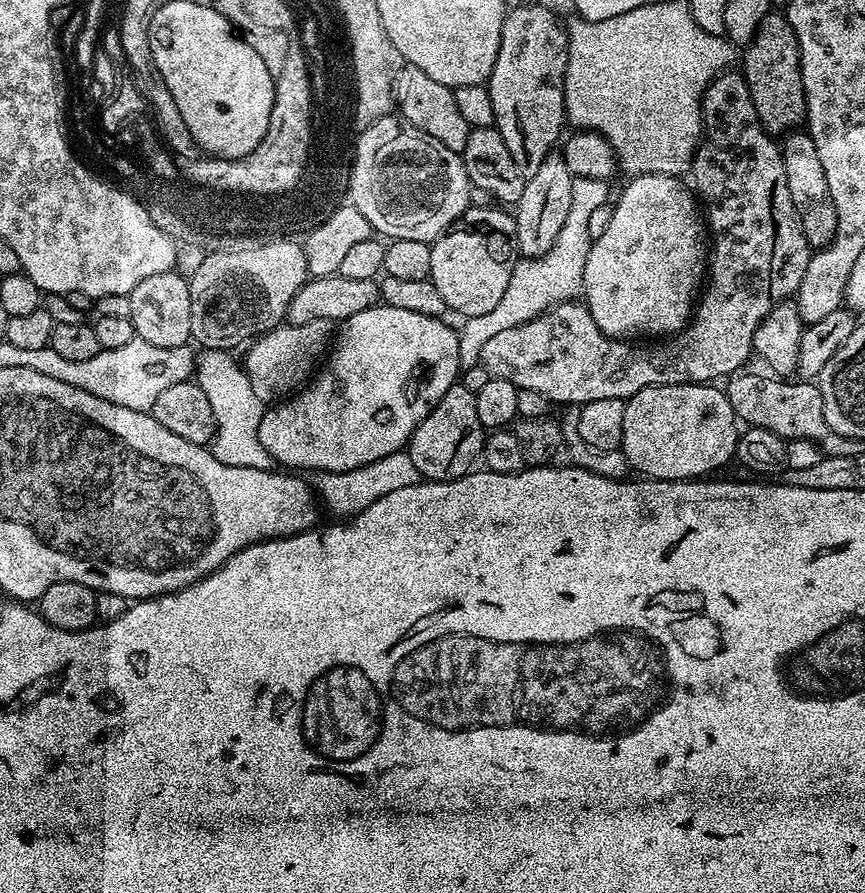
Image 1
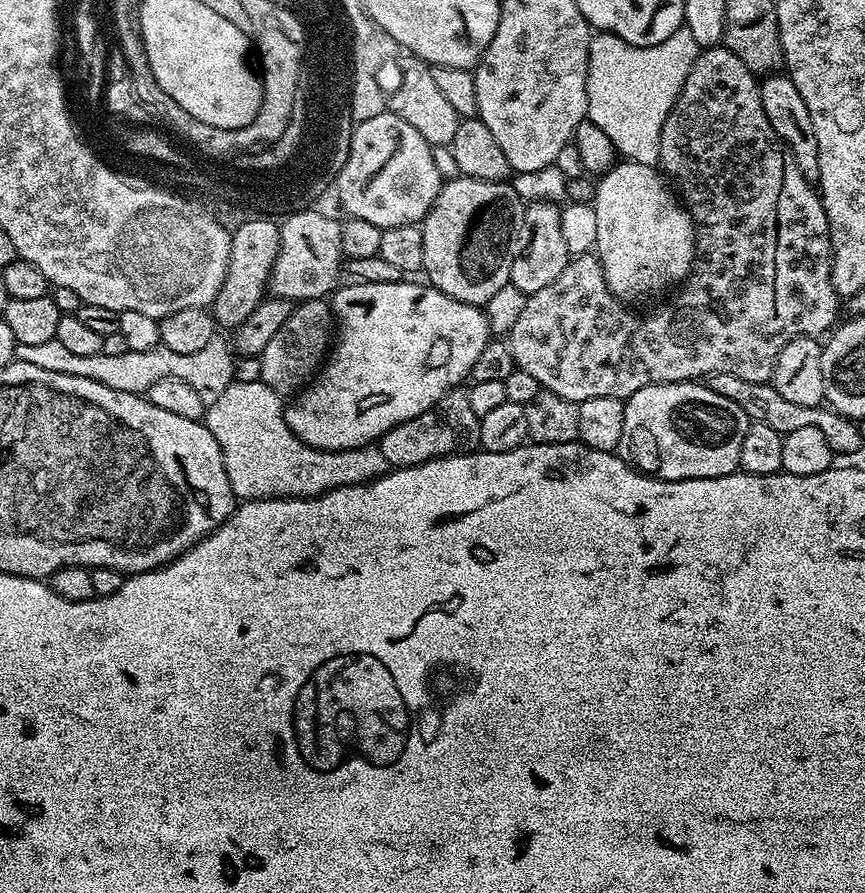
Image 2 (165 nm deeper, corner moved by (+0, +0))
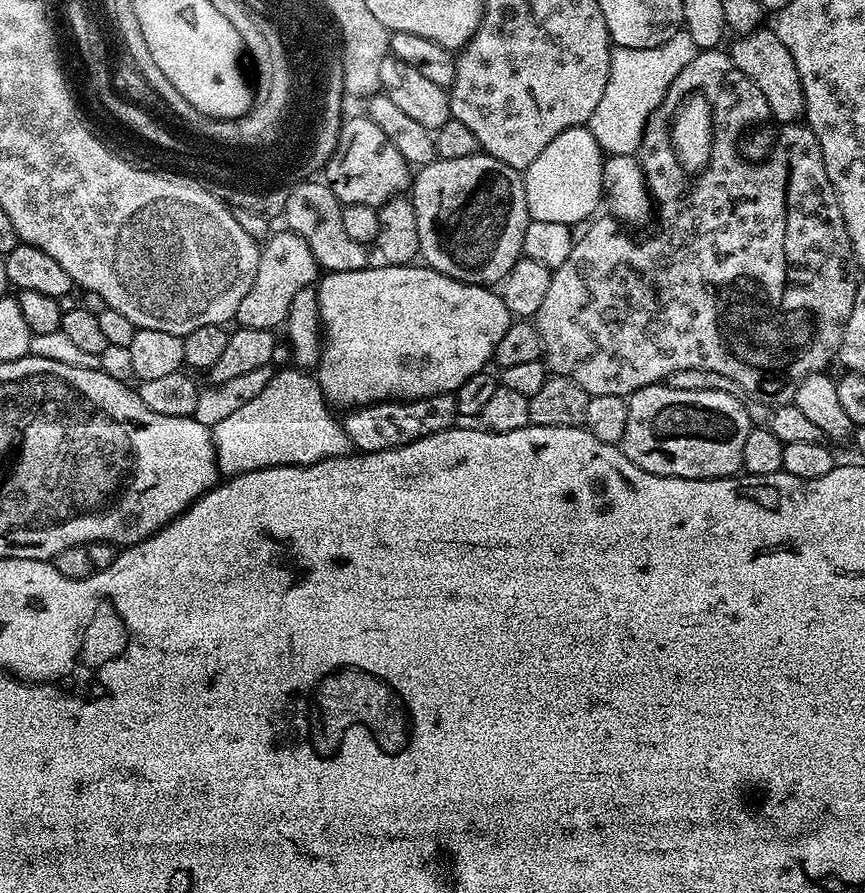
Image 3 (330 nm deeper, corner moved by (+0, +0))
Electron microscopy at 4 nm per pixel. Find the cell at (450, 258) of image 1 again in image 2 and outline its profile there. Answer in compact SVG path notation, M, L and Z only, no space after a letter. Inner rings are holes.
M459 175L456 179L447 181L447 183L441 187L434 206L428 211L426 218L422 221L422 254L424 255L422 272L423 275L428 275L428 277L426 277L427 283L431 285L431 287L438 289L442 294L446 294L458 302L466 302L467 304L477 306L487 305L488 300L494 298L494 294L498 294L498 290L502 290L502 286L509 284L510 268L514 259L512 240L517 234L517 227L524 216L525 207L525 201L521 200L520 195L513 190L511 183L503 180L499 180L498 182L486 182L478 178Z

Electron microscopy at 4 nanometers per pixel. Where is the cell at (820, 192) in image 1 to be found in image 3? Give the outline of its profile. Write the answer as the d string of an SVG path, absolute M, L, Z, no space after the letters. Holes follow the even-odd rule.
M761 26L754 32L746 32L735 37L732 48L730 47L730 55L734 66L738 66L738 70L742 70L742 74L746 74L746 78L750 78L750 82L754 82L754 86L758 86L758 90L762 90L762 98L766 98L766 106L768 107L771 119L777 120L777 125L795 124L804 116L804 95L802 94L802 78L798 78L798 66L794 66L794 58L790 58L790 50L786 50L786 46L782 46L782 38L778 38L775 30L768 26Z

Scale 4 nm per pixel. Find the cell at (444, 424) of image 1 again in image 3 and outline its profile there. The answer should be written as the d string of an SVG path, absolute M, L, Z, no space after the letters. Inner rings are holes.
M453 393L427 396L417 400L379 400L377 404L362 404L345 411L342 416L344 430L357 453L381 452L438 434L457 423L456 398Z

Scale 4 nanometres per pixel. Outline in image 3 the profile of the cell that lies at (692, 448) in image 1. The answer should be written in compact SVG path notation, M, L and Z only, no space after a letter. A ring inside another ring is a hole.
M661 382L651 384L645 388L639 388L637 392L627 397L628 413L626 414L626 434L622 441L622 451L642 470L646 470L655 476L673 476L683 480L723 480L732 478L741 471L742 468L742 446L746 443L746 434L754 426L748 411L744 409L743 400L734 398L730 394L722 394L718 390L674 390L668 387L667 383Z

